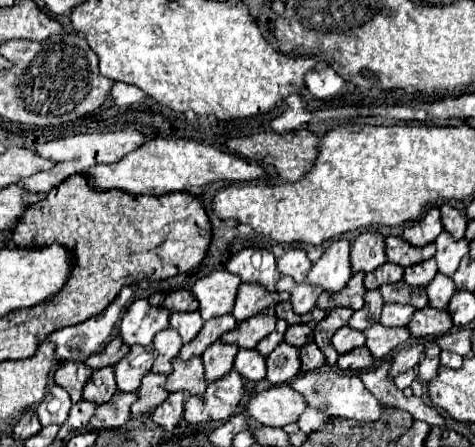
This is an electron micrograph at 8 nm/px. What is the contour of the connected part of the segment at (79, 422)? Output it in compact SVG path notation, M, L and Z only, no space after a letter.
M82 399L82 401L78 401L76 405L72 405L68 423L70 423L72 429L76 429L76 431L84 431L84 429L88 429L88 423L90 423L94 411L96 411L96 405L92 405L92 403L88 403L88 401Z

